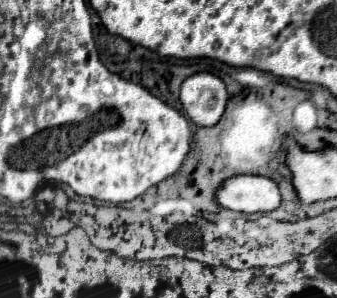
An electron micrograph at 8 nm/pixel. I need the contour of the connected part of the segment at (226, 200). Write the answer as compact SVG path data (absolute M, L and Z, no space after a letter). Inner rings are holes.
M234 175L222 181L214 201L230 211L270 213L280 205L280 193L272 179L260 175Z

